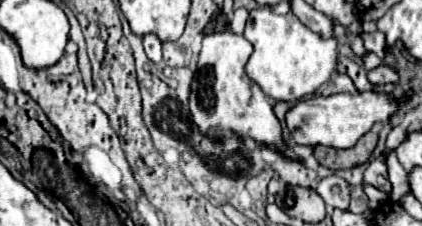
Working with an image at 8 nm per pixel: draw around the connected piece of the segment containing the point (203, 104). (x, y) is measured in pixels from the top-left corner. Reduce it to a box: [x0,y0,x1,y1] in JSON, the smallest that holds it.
[189,30,291,154]

